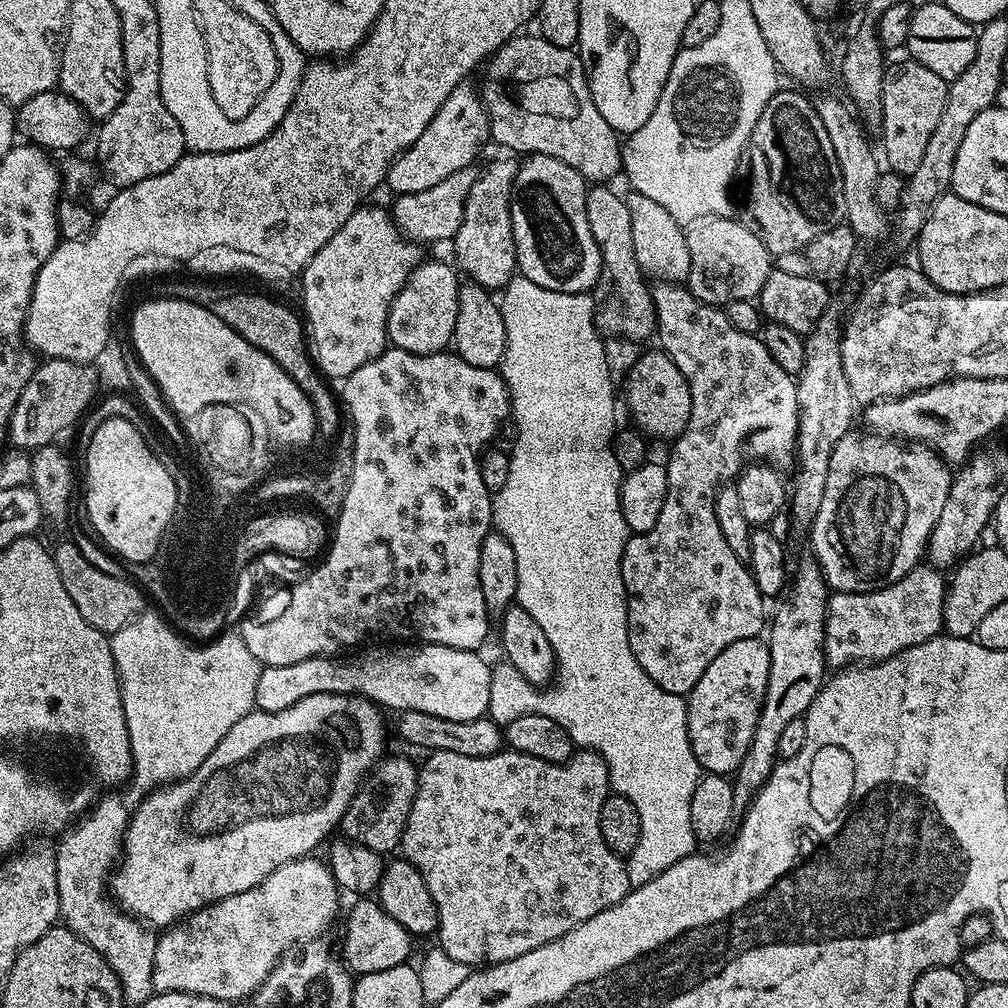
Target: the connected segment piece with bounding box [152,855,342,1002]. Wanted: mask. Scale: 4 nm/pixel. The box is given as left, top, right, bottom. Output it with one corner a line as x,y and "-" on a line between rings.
310,855
286,862
258,886
199,908
161,931
154,950
153,989
247,1001
276,963
301,942
317,939
340,908
342,889
327,863
316,859

